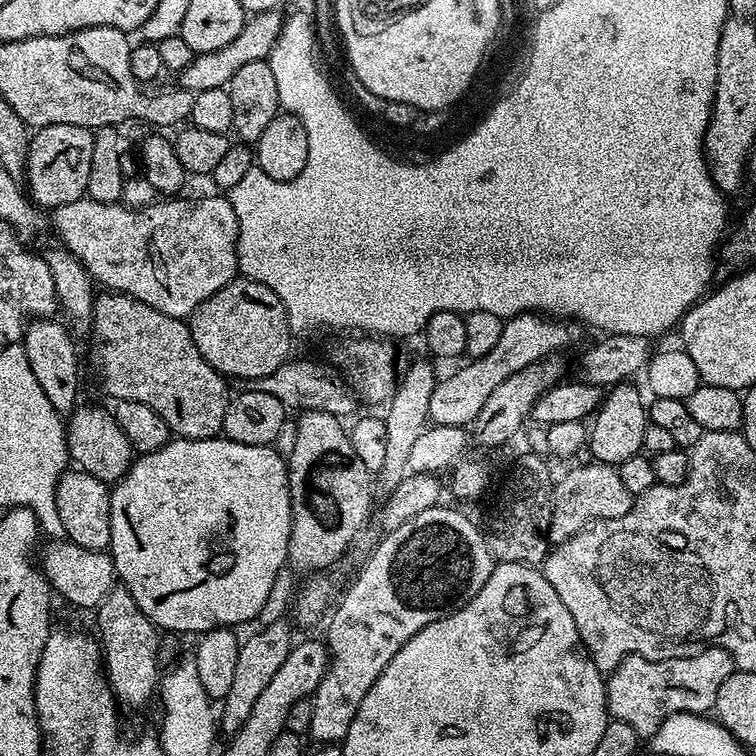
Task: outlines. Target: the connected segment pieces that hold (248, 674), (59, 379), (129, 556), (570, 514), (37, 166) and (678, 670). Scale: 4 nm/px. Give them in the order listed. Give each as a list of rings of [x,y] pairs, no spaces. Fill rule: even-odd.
[[[287,619],[274,622],[274,626],[253,631],[253,636],[241,643],[238,650],[238,666],[234,666],[234,682],[230,682],[228,695],[222,701],[222,707],[218,712],[218,728],[221,733],[233,734],[239,731],[246,718],[250,718],[250,710],[262,690],[273,680],[275,672],[282,667],[282,662],[290,658],[290,650],[294,647],[292,640],[293,625]]]
[[[33,319],[24,330],[22,347],[30,362],[30,370],[34,370],[34,378],[38,378],[38,386],[42,386],[42,394],[46,394],[46,402],[50,402],[50,406],[54,406],[54,410],[62,418],[67,418],[78,407],[76,395],[80,392],[80,356],[76,353],[75,342],[72,341],[73,333],[57,320]]]
[[[227,438],[215,440],[169,439],[166,446],[153,452],[137,455],[128,467],[128,473],[117,480],[111,489],[110,500],[110,540],[108,548],[112,564],[116,568],[119,583],[138,602],[142,614],[150,618],[157,629],[168,632],[196,632],[203,634],[216,628],[235,629],[236,624],[255,621],[260,615],[266,598],[278,578],[278,570],[288,564],[288,543],[292,537],[292,499],[288,485],[288,465],[283,455],[276,453],[272,446],[246,446]]]
[[[587,462],[572,468],[564,477],[555,481],[555,488],[550,493],[551,512],[547,514],[547,538],[553,545],[561,544],[574,534],[578,534],[590,524],[600,520],[622,518],[632,508],[633,497],[630,490],[622,483],[619,467],[611,464]]]
[[[55,124],[35,129],[31,137],[24,174],[26,192],[32,202],[41,209],[54,210],[58,206],[66,206],[66,202],[85,199],[90,162],[93,161],[93,129]]]
[[[715,646],[705,648],[697,656],[669,660],[627,656],[606,680],[609,717],[634,726],[637,737],[650,738],[668,716],[683,712],[695,716],[711,713],[716,707],[718,689],[734,671],[737,667],[732,655]]]

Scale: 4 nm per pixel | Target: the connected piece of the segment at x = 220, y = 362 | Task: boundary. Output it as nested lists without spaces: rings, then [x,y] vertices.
[[[247,278],[231,280],[226,286],[222,286],[222,290],[218,290],[218,294],[210,294],[206,302],[199,304],[191,316],[187,317],[186,323],[194,338],[194,346],[198,346],[198,354],[202,354],[202,358],[210,362],[214,371],[225,378],[234,376],[245,382],[257,380],[266,374],[274,374],[274,370],[288,363],[293,355],[294,333],[288,324],[286,306],[282,306],[282,298],[278,298],[278,294],[274,294],[274,290],[270,290],[270,286],[262,282]]]

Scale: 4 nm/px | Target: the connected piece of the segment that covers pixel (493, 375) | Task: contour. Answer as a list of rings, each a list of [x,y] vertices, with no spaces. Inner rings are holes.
[[[524,312],[521,316],[513,316],[504,320],[502,338],[498,338],[498,346],[490,350],[490,354],[469,359],[465,368],[452,372],[449,376],[441,375],[434,386],[432,399],[431,423],[435,426],[454,426],[464,428],[475,420],[478,410],[486,406],[486,398],[500,383],[506,382],[510,374],[518,374],[518,370],[526,370],[534,362],[543,360],[545,356],[563,353],[567,344],[576,340],[573,325],[564,318],[553,318],[547,314]]]

